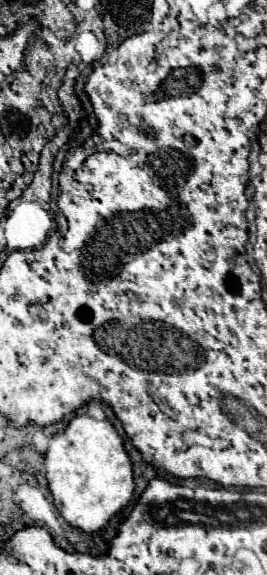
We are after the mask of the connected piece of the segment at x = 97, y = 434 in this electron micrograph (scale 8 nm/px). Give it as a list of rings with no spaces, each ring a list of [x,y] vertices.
[[[74,416],[64,430],[50,438],[44,468],[54,506],[68,524],[84,532],[102,530],[116,512],[128,506],[134,494],[132,460],[124,448],[124,438],[110,420]]]

